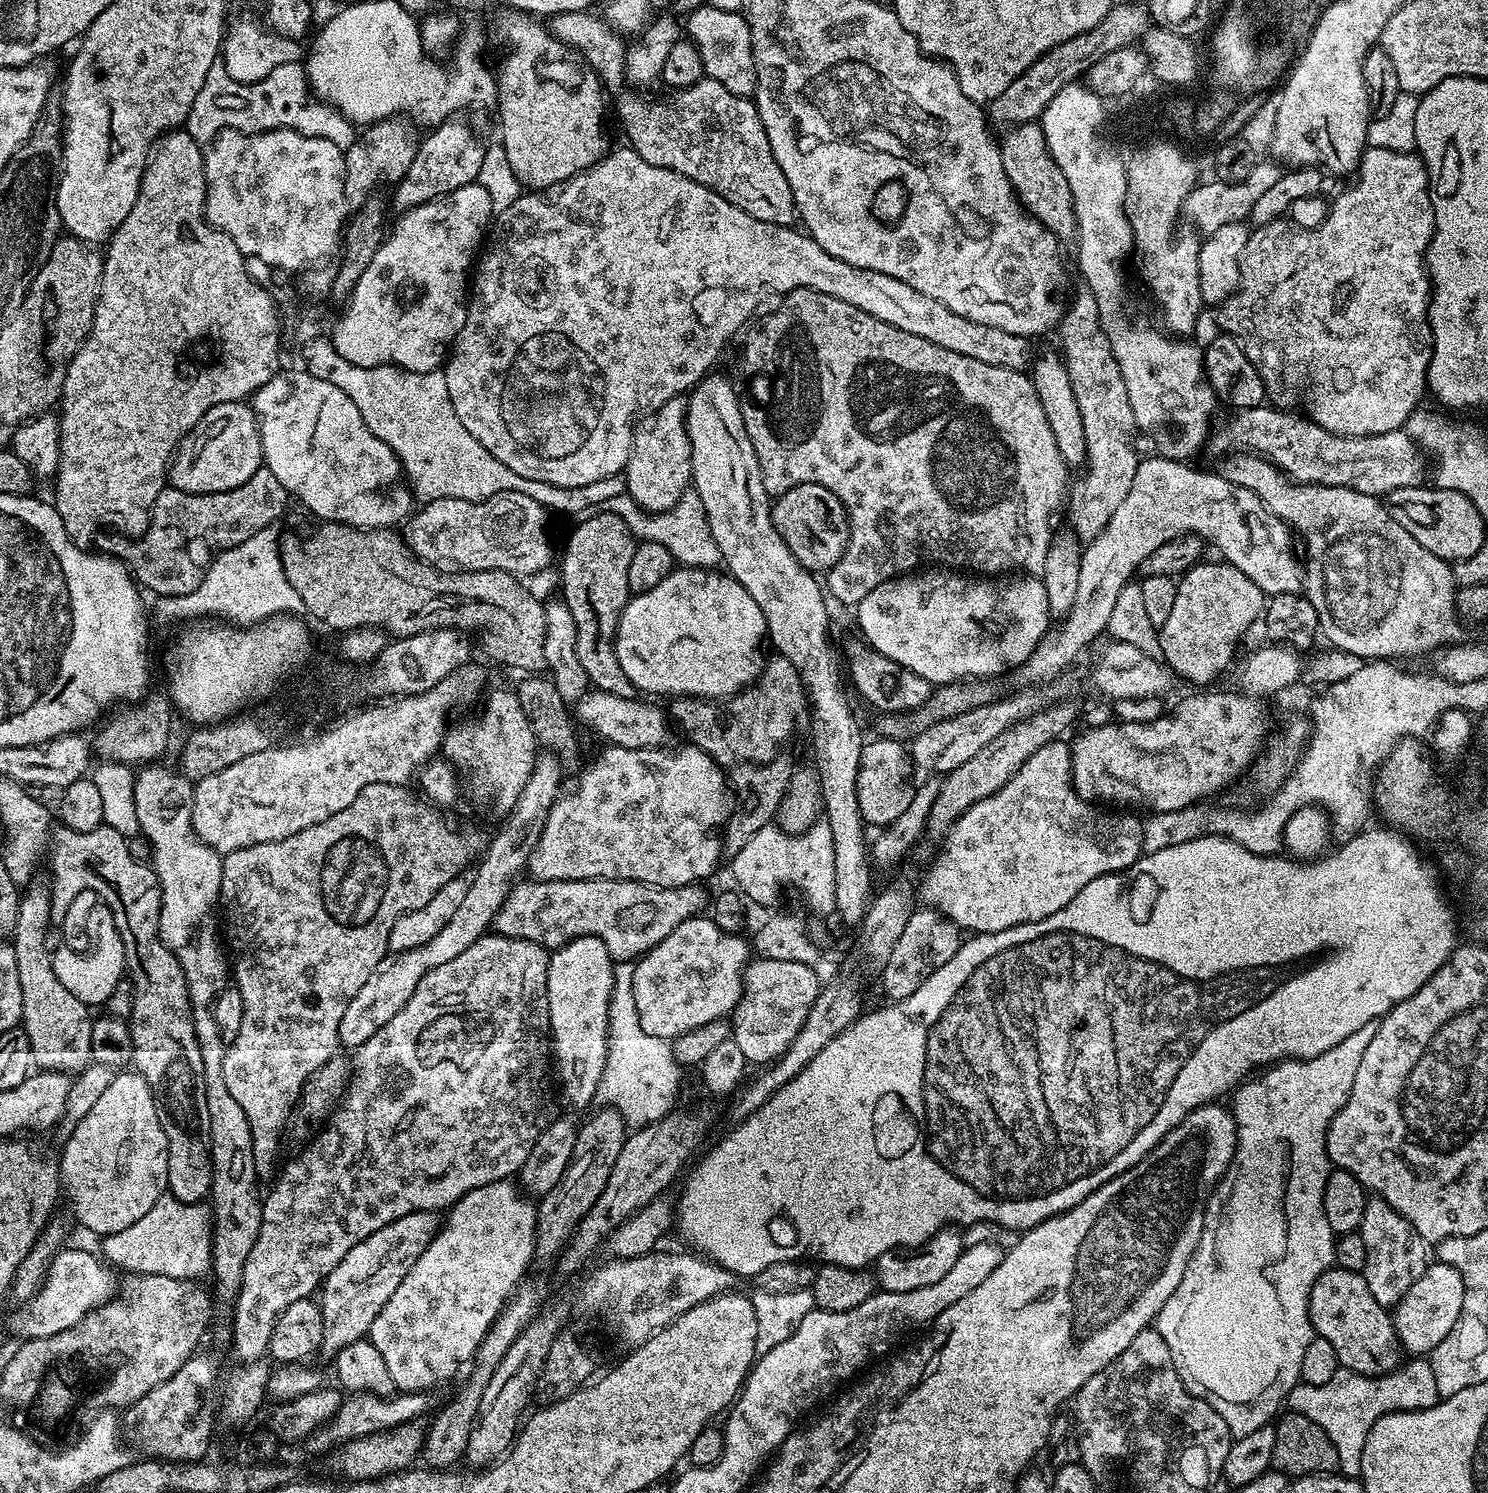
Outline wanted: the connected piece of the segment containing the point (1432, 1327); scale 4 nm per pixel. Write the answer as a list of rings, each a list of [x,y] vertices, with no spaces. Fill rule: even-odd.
[[[1439,1262],[1429,1263],[1427,1270],[1406,1290],[1406,1294],[1394,1305],[1391,1313],[1392,1324],[1396,1327],[1399,1347],[1408,1354],[1430,1354],[1454,1330],[1454,1322],[1462,1314],[1464,1283],[1462,1274],[1454,1266]],[[1408,1351],[1408,1352],[1407,1352]]]

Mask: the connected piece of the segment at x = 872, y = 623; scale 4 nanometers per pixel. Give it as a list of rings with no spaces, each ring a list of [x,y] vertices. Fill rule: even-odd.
[[[920,570],[915,574],[901,574],[892,580],[882,582],[862,598],[860,604],[855,605],[856,620],[860,623],[859,635],[867,640],[868,645],[881,652],[886,658],[892,659],[900,667],[912,672],[914,675],[926,679],[932,686],[942,684],[955,684],[969,678],[992,678],[988,676],[1000,676],[1003,672],[1019,669],[1021,664],[1030,658],[1030,654],[1038,646],[1038,642],[1044,637],[1050,627],[1048,615],[1048,603],[1046,602],[1046,586],[1043,579],[1036,580],[1032,574],[1012,574],[1007,578],[977,578],[972,574],[965,574],[960,570]]]

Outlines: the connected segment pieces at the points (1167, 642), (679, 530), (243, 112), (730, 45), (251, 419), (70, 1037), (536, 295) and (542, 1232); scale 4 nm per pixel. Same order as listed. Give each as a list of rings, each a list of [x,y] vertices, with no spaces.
[[[1199,562],[1179,577],[1170,618],[1166,618],[1166,622],[1158,630],[1163,663],[1179,679],[1181,676],[1192,684],[1200,684],[1196,686],[1215,685],[1212,683],[1227,670],[1228,663],[1232,660],[1232,632],[1244,632],[1255,620],[1257,623],[1266,607],[1266,593],[1258,586],[1254,586],[1254,582],[1250,582],[1250,578],[1242,574],[1242,570],[1227,562],[1219,563]]]
[[[689,490],[681,496],[673,508],[665,512],[646,512],[625,494],[610,498],[606,505],[607,511],[618,514],[622,522],[632,531],[637,541],[649,540],[658,542],[658,546],[666,546],[670,550],[673,561],[689,568],[715,569],[721,563],[720,551],[712,537],[712,531],[706,518],[706,510],[702,506],[702,498],[698,498],[695,490]]]
[[[216,63],[188,111],[186,130],[204,146],[215,140],[226,128],[292,128],[307,136],[326,138],[334,142],[334,146],[345,150],[354,146],[358,135],[357,125],[347,120],[335,106],[325,104],[313,95],[307,71],[299,63],[278,66],[278,70],[270,70],[268,76],[253,84],[238,82],[224,68],[223,63]]]
[[[711,6],[687,13],[686,32],[701,52],[704,76],[722,82],[726,90],[751,97],[756,90],[756,67],[752,53],[752,27],[740,12],[723,12]]]
[[[222,402],[208,411],[207,419],[180,441],[168,470],[171,487],[190,494],[225,492],[242,486],[265,463],[260,423],[251,403]]]
[[[31,885],[21,895],[15,928],[12,933],[12,945],[15,961],[18,962],[18,980],[22,987],[23,1018],[22,1027],[30,1038],[32,1063],[41,1071],[81,1072],[92,1062],[93,1015],[89,1005],[74,997],[66,986],[54,974],[51,949],[48,948],[48,926],[52,924],[51,893],[44,885]]]
[[[623,147],[617,152],[609,151],[594,167],[571,176],[555,190],[532,190],[521,194],[513,205],[506,207],[506,210],[495,217],[487,233],[486,243],[479,253],[478,263],[474,268],[474,283],[467,301],[466,322],[455,338],[442,371],[447,389],[450,390],[450,402],[454,402],[454,414],[458,414],[462,426],[466,426],[466,430],[470,430],[470,434],[474,434],[474,438],[478,438],[478,442],[482,442],[482,446],[486,446],[486,450],[490,450],[490,454],[494,454],[494,458],[502,462],[502,466],[510,466],[514,474],[522,474],[524,479],[537,479],[538,482],[562,488],[588,486],[611,476],[621,475],[628,467],[628,459],[632,453],[632,434],[638,417],[658,411],[666,402],[683,397],[695,388],[715,369],[712,367],[715,366],[724,343],[755,317],[756,305],[768,295],[784,296],[796,288],[821,292],[830,298],[850,302],[850,306],[858,306],[858,310],[898,330],[906,330],[906,334],[918,334],[918,338],[926,338],[926,342],[934,342],[934,346],[954,350],[954,354],[962,354],[966,358],[978,358],[978,362],[986,362],[990,366],[1024,372],[1033,363],[1034,356],[1028,353],[1029,337],[1010,334],[1006,330],[962,318],[962,314],[954,314],[954,310],[947,308],[941,300],[914,290],[914,286],[906,286],[906,282],[898,282],[898,278],[890,274],[850,266],[850,262],[842,262],[842,258],[826,254],[826,250],[822,250],[822,246],[818,246],[818,242],[814,242],[803,231],[795,232],[795,227],[787,224],[762,222],[742,210],[739,204],[730,203],[714,190],[669,168],[654,166],[640,157],[632,147]]]
[[[611,1106],[601,1107],[601,1112],[596,1112],[589,1118],[588,1122],[579,1127],[574,1142],[574,1154],[570,1154],[570,1162],[558,1178],[558,1186],[554,1186],[551,1194],[543,1197],[539,1201],[536,1210],[536,1250],[535,1255],[544,1260],[559,1257],[564,1251],[569,1240],[572,1239],[573,1232],[579,1228],[582,1218],[598,1202],[602,1190],[606,1190],[606,1182],[610,1182],[610,1170],[614,1170],[614,1162],[618,1162],[618,1154],[622,1150],[626,1139],[626,1121],[624,1115],[617,1108]]]

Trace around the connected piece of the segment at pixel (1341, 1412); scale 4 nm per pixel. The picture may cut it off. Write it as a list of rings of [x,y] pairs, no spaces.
[[[1424,1358],[1409,1360],[1412,1360],[1409,1364],[1401,1363],[1384,1376],[1363,1376],[1360,1372],[1341,1370],[1330,1382],[1322,1382],[1322,1386],[1301,1382],[1290,1390],[1287,1407],[1326,1430],[1326,1438],[1338,1450],[1339,1471],[1343,1475],[1359,1477],[1366,1438],[1380,1416],[1387,1412],[1421,1412],[1441,1400],[1431,1363]]]

